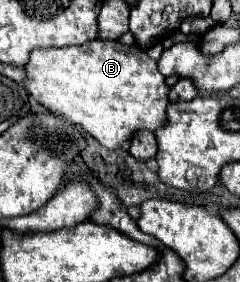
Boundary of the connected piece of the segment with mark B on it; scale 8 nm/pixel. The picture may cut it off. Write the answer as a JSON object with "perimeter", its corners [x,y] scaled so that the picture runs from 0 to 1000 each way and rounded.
{"perimeter":[[[388,142],[338,163],[288,170],[146,170],[129,184],[121,220],[104,227],[113,270],[96,277],[104,319],[129,348],[146,348],[204,397],[279,418],[296,440],[354,454],[396,496],[413,496],[438,525],[521,518],[563,461],[646,461],[688,426],[688,383],[704,369],[688,305],[688,270],[654,248],[654,220],[613,199],[604,177],[571,163],[521,163],[504,149]]]}

